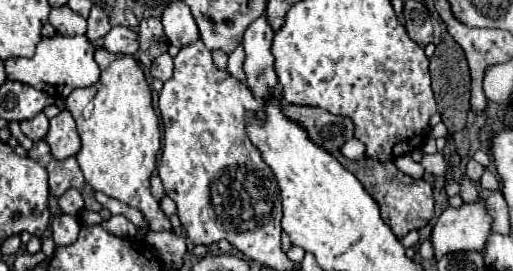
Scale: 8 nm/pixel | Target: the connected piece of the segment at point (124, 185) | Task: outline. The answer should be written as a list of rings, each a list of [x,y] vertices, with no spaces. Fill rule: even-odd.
[[[104,47],[96,49],[94,59],[102,71],[100,81],[94,87],[76,89],[66,97],[66,109],[72,113],[82,141],[74,157],[86,183],[94,191],[102,191],[112,199],[140,209],[150,231],[172,231],[168,217],[150,191],[150,175],[156,169],[156,157],[160,153],[160,123],[152,107],[152,95],[144,73],[134,57],[108,53]],[[86,107],[92,107],[88,119]]]

